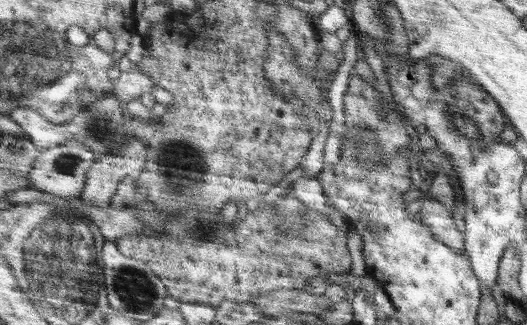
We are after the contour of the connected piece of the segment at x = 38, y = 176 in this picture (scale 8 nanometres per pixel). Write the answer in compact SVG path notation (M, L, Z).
M72 140L63 146L44 149L39 157L39 162L36 163L35 170L32 171L32 184L34 184L34 188L54 195L78 198L86 189L88 175L96 162L98 162L98 156L80 140Z

